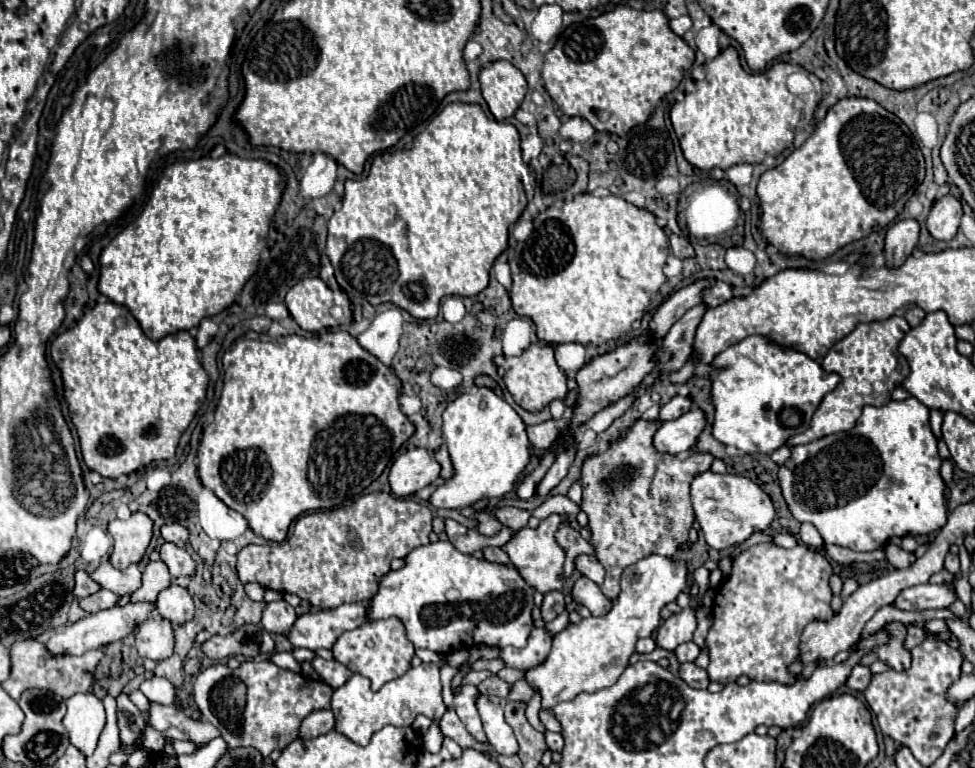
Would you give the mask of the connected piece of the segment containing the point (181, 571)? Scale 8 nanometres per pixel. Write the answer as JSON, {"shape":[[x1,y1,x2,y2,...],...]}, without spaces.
{"shape":[[164,543,160,547,160,557,168,565,172,577,192,575,194,573,194,567,196,567,194,559,192,559,192,555,184,547,178,547,174,543]]}

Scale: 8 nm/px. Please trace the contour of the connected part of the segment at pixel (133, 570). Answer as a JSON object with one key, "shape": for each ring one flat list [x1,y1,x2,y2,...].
{"shape":[[102,563,90,577,104,589,110,589,118,595,130,595,140,587,140,567,130,565,124,571,114,569,110,563]]}

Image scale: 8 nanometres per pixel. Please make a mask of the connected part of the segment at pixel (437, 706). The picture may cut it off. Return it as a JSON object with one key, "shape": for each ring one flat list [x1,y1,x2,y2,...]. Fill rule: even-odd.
{"shape":[[422,663,418,667,412,667,402,675,400,679,388,681,378,693,370,689,370,681,364,675,354,673,352,679,348,679,342,687,334,689,332,695,332,713,336,721,336,731,354,741,356,745,368,745,370,737,386,727,386,725,412,725,414,717,418,713,430,717,430,719,440,719,442,713,446,711,446,705,442,701,442,681,440,681,440,669,434,663],[402,709,410,709,410,717,402,717]]}

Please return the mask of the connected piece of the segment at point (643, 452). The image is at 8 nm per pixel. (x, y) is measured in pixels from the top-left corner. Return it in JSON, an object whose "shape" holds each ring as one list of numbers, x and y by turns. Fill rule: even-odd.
{"shape":[[636,419,632,427,604,451,588,455,582,463,580,485,584,489,580,509,588,513,592,537,596,547,596,559,606,569,602,593,608,599,616,599,620,593,620,577,628,565,658,553,674,557,682,543,688,541,688,531,694,523,690,481,696,473,710,469,714,457,710,453,670,455,658,453,652,445,652,437,662,423]]}

